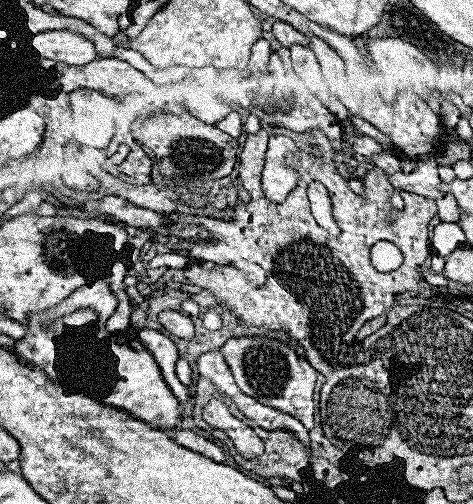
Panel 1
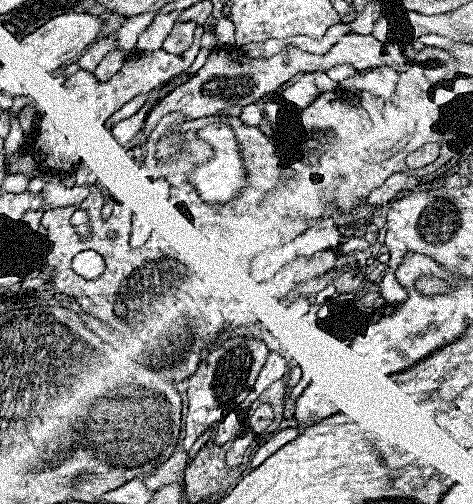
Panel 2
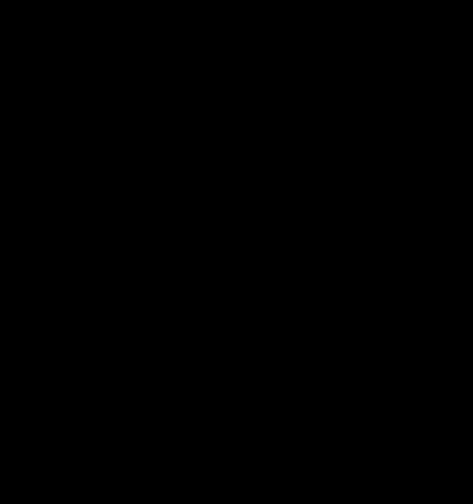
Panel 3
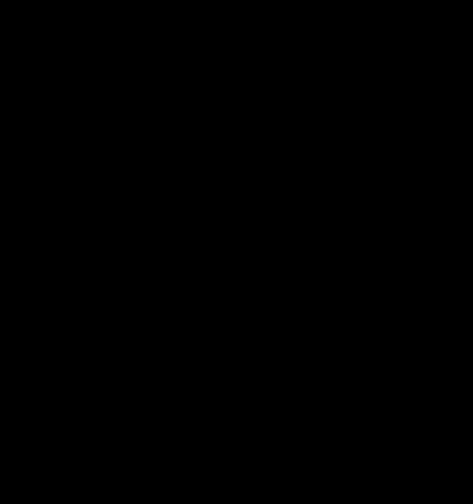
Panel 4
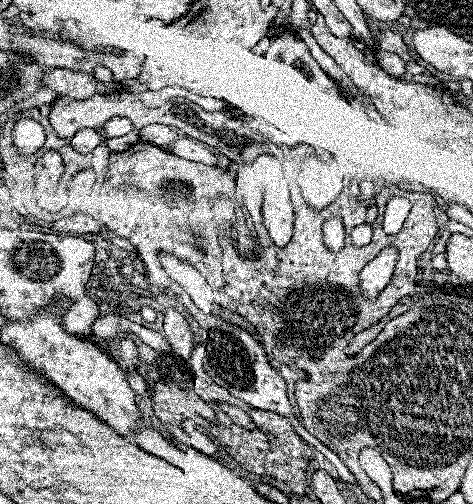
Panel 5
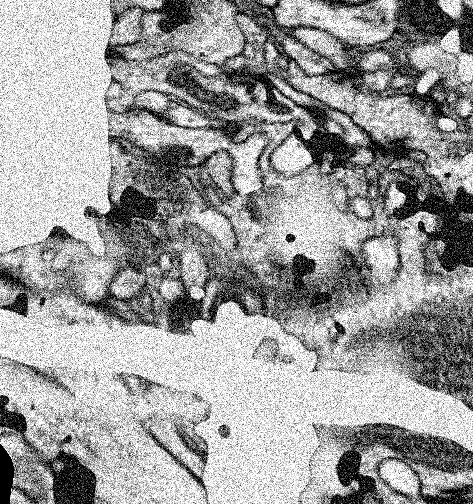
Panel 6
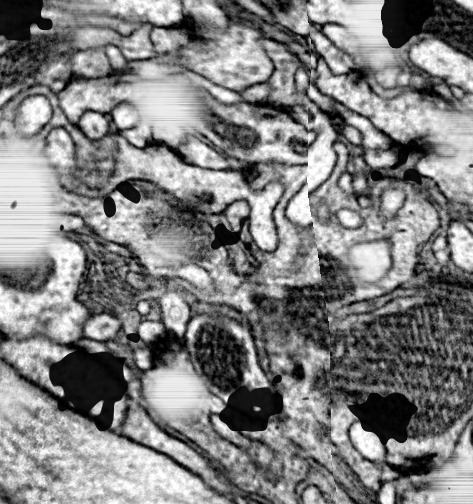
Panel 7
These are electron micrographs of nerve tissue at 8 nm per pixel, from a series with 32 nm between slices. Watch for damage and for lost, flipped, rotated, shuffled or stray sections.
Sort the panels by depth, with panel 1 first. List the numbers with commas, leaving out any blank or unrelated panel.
1, 2, 5, 6, 7

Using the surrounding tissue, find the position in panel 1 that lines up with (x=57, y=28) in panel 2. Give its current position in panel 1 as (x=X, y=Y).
(x=411, y=58)

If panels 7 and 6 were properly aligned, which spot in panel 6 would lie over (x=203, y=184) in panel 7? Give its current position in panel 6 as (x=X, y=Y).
(x=180, y=141)

